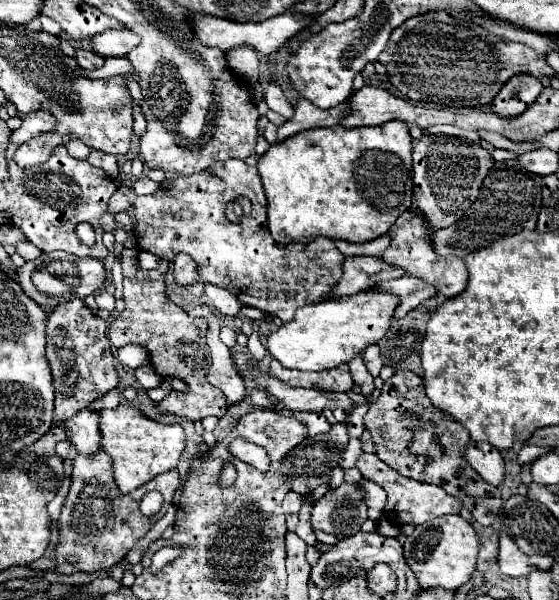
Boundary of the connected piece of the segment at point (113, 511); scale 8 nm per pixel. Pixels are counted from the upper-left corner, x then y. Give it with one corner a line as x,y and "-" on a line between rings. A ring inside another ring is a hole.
99,447
95,451
95,455
77,453
69,477
71,477
71,489
69,489
69,495
65,497
63,511
61,511
61,517
57,521
57,529
59,529
57,565
59,567
55,567
57,573
65,573
65,575
71,575
71,573
77,573
77,571
93,573
93,571
109,569
111,565
123,561
125,555
129,553
129,549
151,529
151,525
157,519
161,519
165,515
167,507
173,503
171,501
173,493
181,483
179,471
171,469
167,473
153,477
149,483
141,485
139,489
123,495
117,489
117,483
115,483
115,477
113,477
113,461
103,451
103,447
-
147,491
159,491
165,497
161,511
153,517
145,517
139,511
141,497
-
69,555
77,555
79,561
67,563

